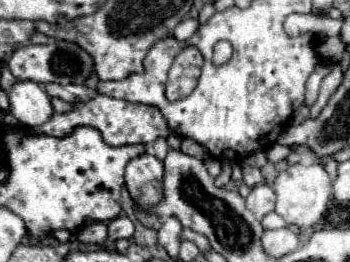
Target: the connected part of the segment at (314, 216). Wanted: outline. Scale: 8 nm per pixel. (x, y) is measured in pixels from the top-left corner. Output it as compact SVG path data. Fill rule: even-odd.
M295 163L277 175L277 179L273 181L273 191L277 195L275 211L285 219L287 225L295 225L301 229L313 227L327 213L327 205L331 201L331 179L327 171L317 163L313 165Z

